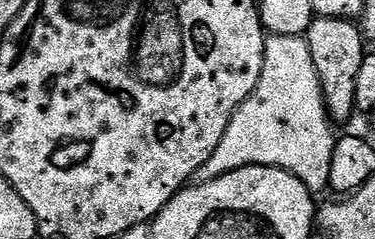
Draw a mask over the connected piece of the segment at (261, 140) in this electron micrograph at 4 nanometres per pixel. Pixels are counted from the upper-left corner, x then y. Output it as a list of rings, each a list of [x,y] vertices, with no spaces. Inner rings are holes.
[[[271,35],[267,37],[267,46],[265,47],[265,59],[263,60],[263,70],[261,71],[261,79],[257,83],[257,87],[253,91],[253,95],[249,95],[249,99],[245,99],[245,103],[241,103],[239,110],[233,115],[233,119],[229,123],[229,127],[225,131],[225,135],[221,139],[221,143],[217,147],[217,151],[213,151],[213,155],[209,155],[209,159],[195,172],[194,180],[202,183],[205,181],[216,181],[221,175],[225,175],[229,171],[237,171],[241,167],[249,167],[250,165],[268,165],[269,167],[277,167],[289,171],[297,179],[301,179],[301,183],[305,183],[305,187],[313,195],[319,195],[319,192],[330,186],[329,171],[333,163],[333,151],[335,150],[335,142],[337,133],[334,133],[333,122],[328,114],[327,105],[323,102],[323,87],[319,82],[317,67],[311,58],[311,46],[307,44],[303,37],[290,37],[289,35]]]

